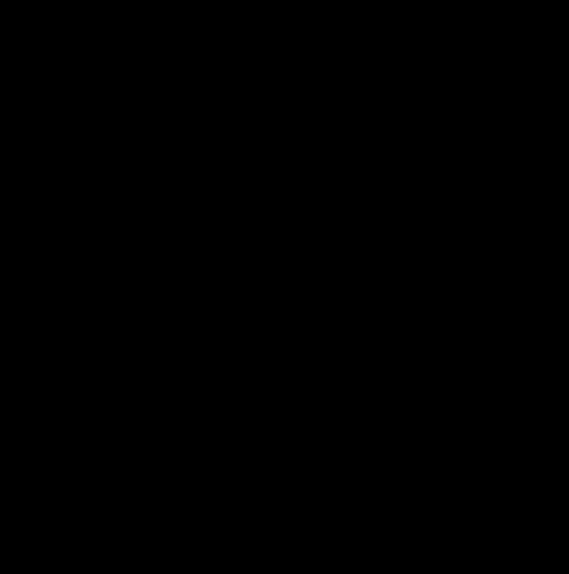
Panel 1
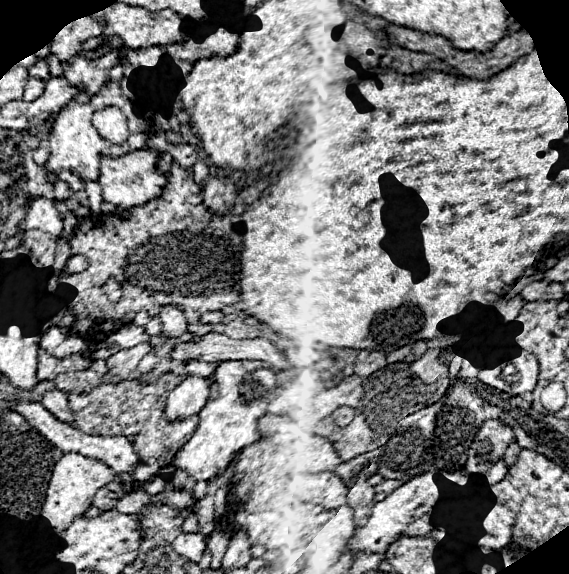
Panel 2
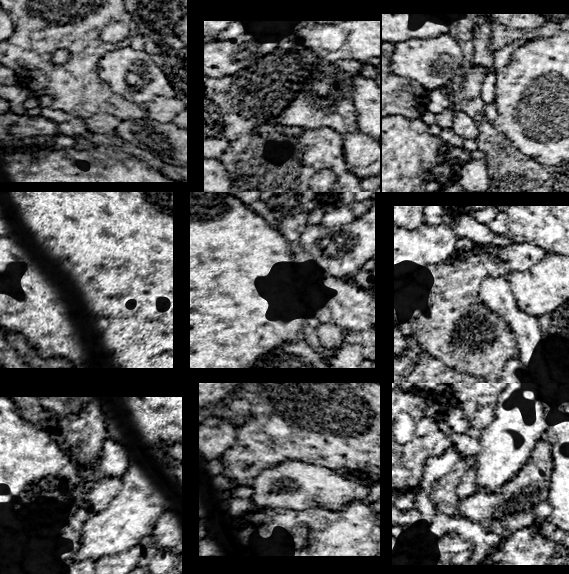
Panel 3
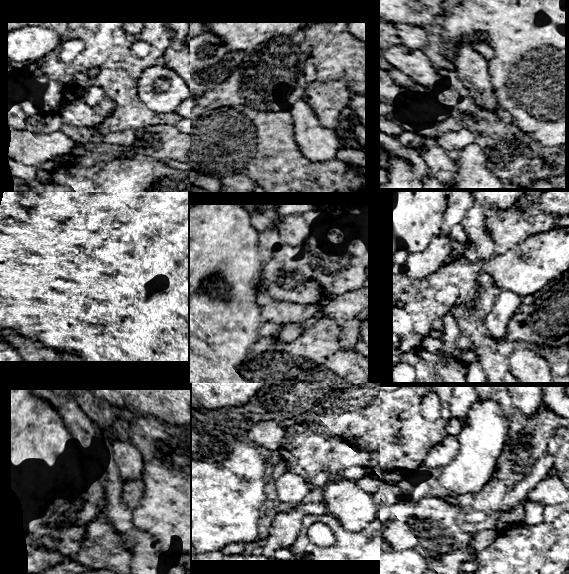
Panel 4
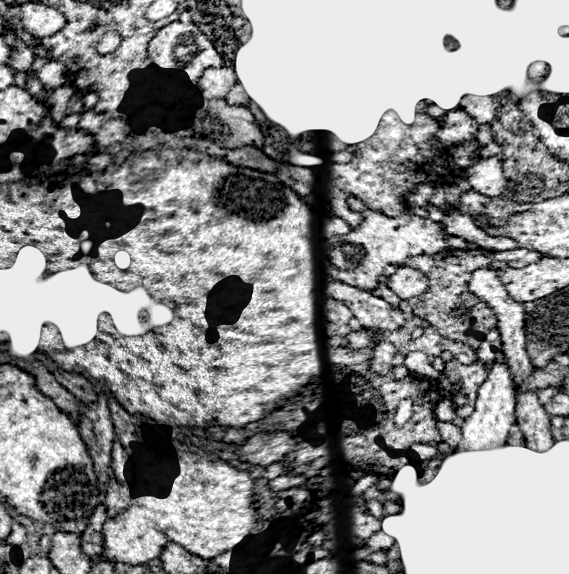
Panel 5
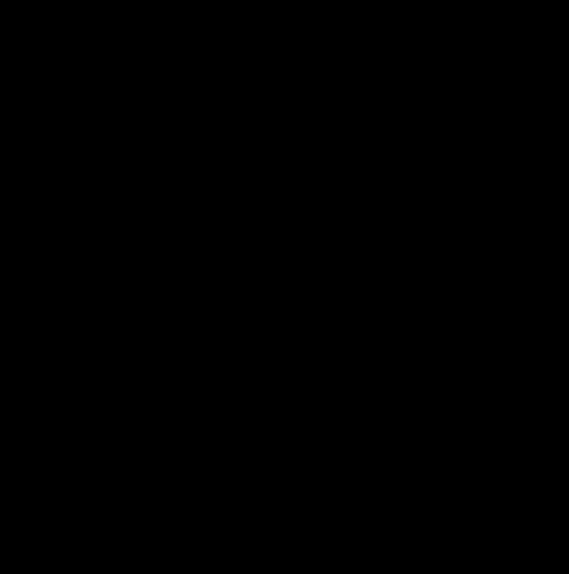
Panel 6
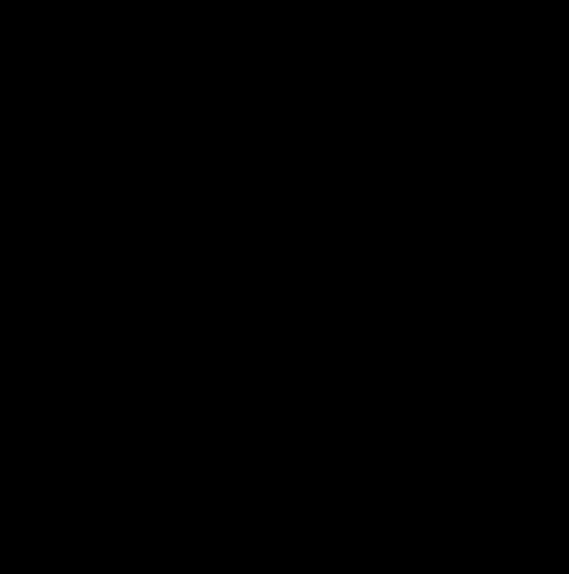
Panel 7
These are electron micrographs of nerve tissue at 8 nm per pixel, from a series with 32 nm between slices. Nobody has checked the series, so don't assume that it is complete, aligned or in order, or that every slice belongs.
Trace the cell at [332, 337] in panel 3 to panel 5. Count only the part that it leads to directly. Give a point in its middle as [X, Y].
[359, 340]

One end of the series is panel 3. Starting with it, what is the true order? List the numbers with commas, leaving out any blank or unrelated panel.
3, 5, 2, 4

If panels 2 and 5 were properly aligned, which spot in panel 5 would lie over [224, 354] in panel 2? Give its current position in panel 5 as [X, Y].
[365, 298]

